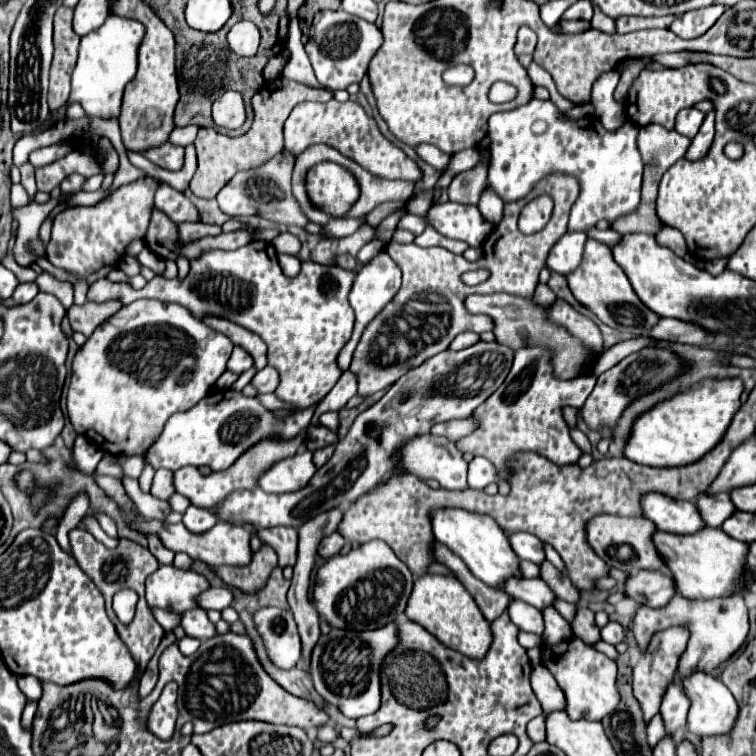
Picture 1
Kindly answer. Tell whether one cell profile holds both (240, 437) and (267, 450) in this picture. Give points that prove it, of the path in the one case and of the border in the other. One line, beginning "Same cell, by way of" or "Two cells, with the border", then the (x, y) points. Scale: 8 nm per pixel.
Two cells, with the border (212, 472), (227, 470), (245, 451), (260, 443), (260, 440), (268, 440), (269, 437), (291, 440), (298, 434), (303, 435)

